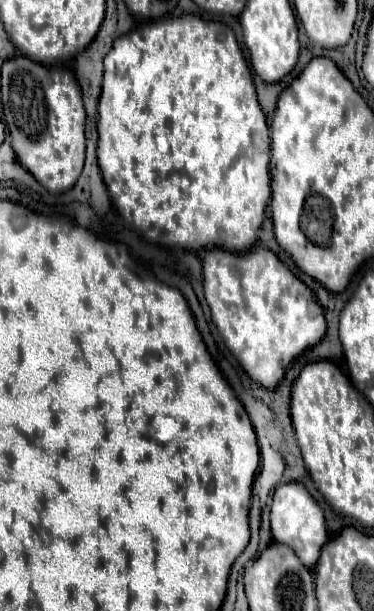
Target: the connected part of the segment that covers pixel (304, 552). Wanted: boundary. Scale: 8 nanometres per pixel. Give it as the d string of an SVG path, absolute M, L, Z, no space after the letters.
M286 483L274 491L270 527L272 527L274 541L288 545L306 567L314 567L318 563L320 551L328 541L328 531L326 531L322 509L318 507L318 503L312 499L312 495L302 483Z

